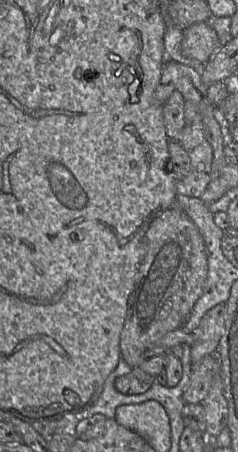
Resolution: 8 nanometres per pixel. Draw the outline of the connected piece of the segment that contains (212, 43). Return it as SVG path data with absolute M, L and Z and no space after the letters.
M201 22L184 31L180 49L186 59L205 65L221 46L211 23Z

